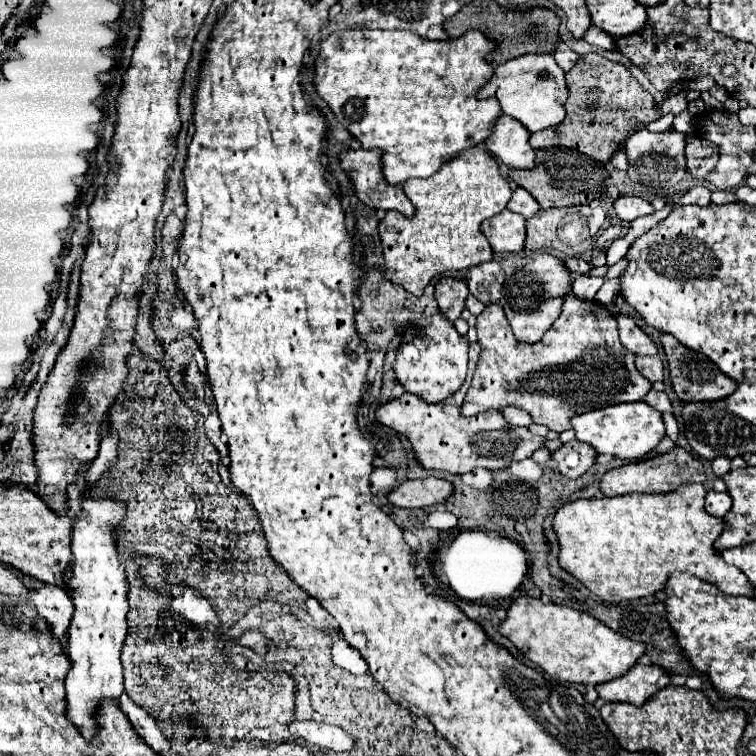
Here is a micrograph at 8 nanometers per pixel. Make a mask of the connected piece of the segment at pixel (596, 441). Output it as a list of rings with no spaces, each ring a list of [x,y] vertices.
[[[645,401],[621,403],[621,405],[611,405],[611,407],[605,407],[605,409],[587,411],[583,415],[575,415],[571,419],[571,425],[573,425],[579,441],[585,441],[585,443],[593,445],[597,453],[609,453],[609,455],[625,459],[625,461],[643,459],[665,437],[663,415],[659,411],[655,411]]]

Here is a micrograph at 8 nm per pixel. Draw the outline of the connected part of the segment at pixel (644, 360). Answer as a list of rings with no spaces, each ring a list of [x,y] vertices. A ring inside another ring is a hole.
[[[655,355],[655,357],[637,357],[635,365],[637,365],[639,373],[643,377],[647,377],[651,383],[663,381],[663,363],[661,363],[659,355]]]

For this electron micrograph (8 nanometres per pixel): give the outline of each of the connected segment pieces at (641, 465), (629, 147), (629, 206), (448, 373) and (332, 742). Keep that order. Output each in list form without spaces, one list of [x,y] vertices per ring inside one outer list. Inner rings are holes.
[[[675,447],[665,455],[607,471],[601,479],[601,491],[607,497],[617,497],[627,493],[667,493],[679,487],[681,483],[703,483],[703,481],[705,481],[705,469],[701,459],[697,455],[689,455],[681,447]]]
[[[647,129],[637,131],[625,139],[625,153],[629,157],[629,177],[635,183],[643,183],[655,189],[673,187],[687,175],[687,155],[685,155],[685,133],[667,129],[661,133],[651,133]]]
[[[617,197],[615,199],[615,213],[621,221],[631,223],[635,217],[653,213],[653,207],[649,201],[641,199],[641,197]]]
[[[441,313],[433,317],[419,317],[403,329],[403,343],[397,349],[395,375],[397,381],[413,395],[427,403],[439,403],[451,397],[465,381],[467,375],[467,349],[469,341],[457,333],[453,323]]]
[[[293,721],[289,725],[289,733],[295,739],[305,739],[313,745],[321,745],[333,751],[347,751],[353,747],[353,739],[341,727],[317,723],[317,721]]]

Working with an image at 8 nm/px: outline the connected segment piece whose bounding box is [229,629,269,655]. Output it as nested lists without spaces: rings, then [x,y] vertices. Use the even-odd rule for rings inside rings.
[[[249,629],[245,631],[241,637],[237,639],[229,639],[231,645],[243,645],[249,647],[251,651],[255,651],[257,655],[265,655],[269,651],[269,639],[265,637],[265,633],[257,631],[257,629]]]

